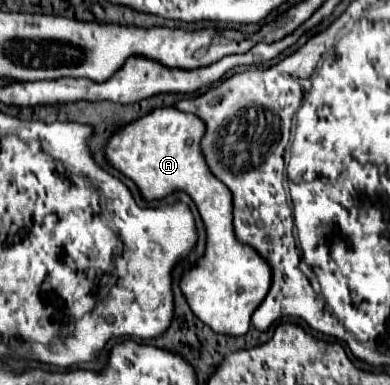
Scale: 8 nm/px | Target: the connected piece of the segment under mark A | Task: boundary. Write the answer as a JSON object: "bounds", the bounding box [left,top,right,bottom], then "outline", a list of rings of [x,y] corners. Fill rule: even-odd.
{"bounds":[106,106,272,336],"outline":[[[174,106],[158,108],[118,130],[106,144],[106,158],[114,168],[136,182],[146,200],[164,198],[174,190],[190,194],[206,224],[208,246],[198,266],[184,274],[180,288],[192,312],[214,332],[242,336],[250,328],[254,310],[270,290],[272,270],[252,246],[236,240],[232,226],[232,192],[210,172],[206,158],[202,156],[200,140],[204,132],[206,124],[198,116]]]}

